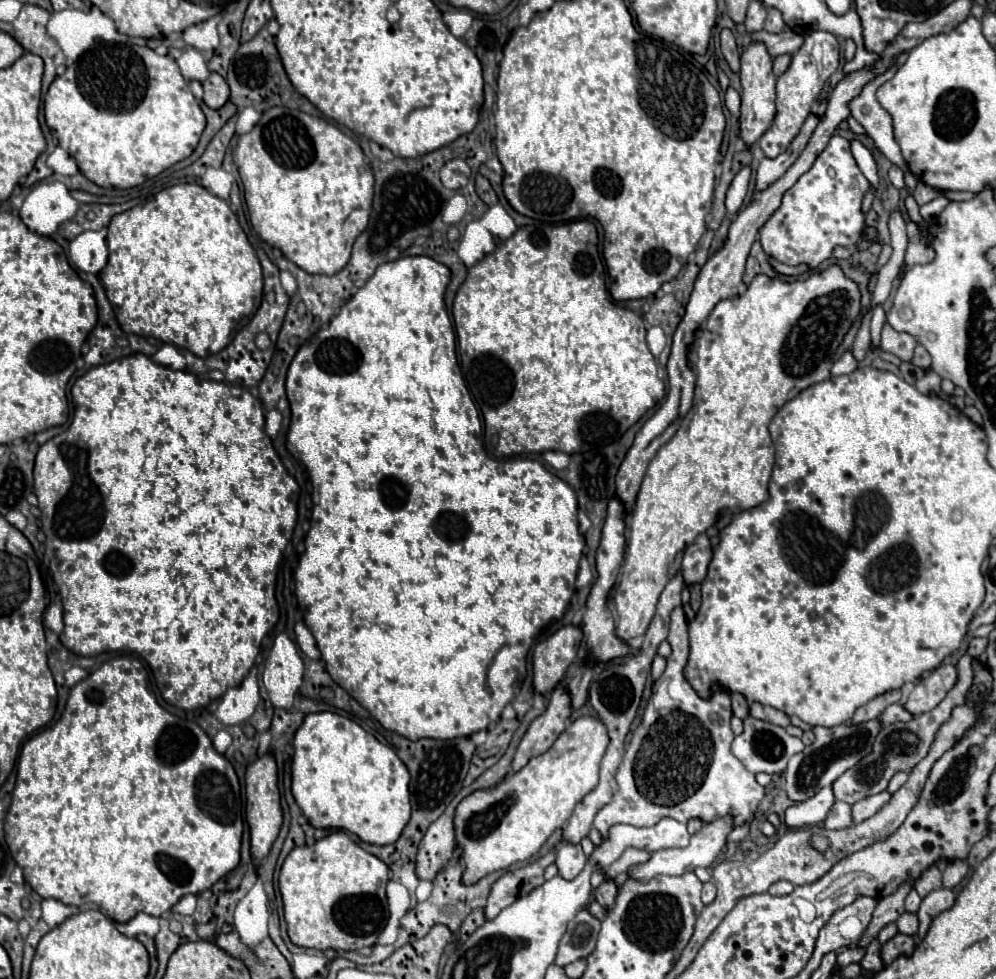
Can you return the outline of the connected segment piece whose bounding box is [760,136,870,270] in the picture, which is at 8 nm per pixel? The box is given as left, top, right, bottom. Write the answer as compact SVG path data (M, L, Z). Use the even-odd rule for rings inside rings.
M832 136L812 168L784 192L780 208L760 228L766 254L790 266L806 262L814 270L820 262L832 258L834 246L848 248L856 244L864 228L862 198L868 190L870 182L860 172L850 152L850 142L842 136Z

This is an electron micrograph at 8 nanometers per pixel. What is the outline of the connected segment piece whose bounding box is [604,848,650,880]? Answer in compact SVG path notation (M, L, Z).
M628 848L622 856L620 856L620 860L616 860L606 872L604 872L604 876L606 876L606 880L614 880L618 874L622 874L622 872L626 872L630 866L634 866L634 864L640 864L640 862L644 862L644 860L648 860L648 852L644 852L644 850L638 850L638 848Z

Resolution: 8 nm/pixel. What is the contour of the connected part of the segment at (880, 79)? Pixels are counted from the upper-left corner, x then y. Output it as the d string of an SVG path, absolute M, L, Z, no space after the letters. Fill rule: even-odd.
M902 53L897 57L895 63L890 66L883 74L876 76L872 82L868 82L862 92L848 102L850 116L858 120L866 134L874 140L876 148L896 166L900 166L904 172L908 172L904 158L900 154L900 146L894 140L894 130L892 130L892 118L890 114L880 106L876 100L876 88L882 86L884 82L893 78L897 70L906 62L908 53Z

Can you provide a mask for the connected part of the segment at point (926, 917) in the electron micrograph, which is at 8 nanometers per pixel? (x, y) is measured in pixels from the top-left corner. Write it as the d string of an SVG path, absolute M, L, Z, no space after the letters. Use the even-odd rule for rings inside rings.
M938 888L934 892L930 892L922 904L920 904L920 910L918 910L918 918L920 918L920 928L918 928L918 940L922 940L930 928L930 922L944 910L952 908L954 906L954 900L956 900L956 894L948 888Z

